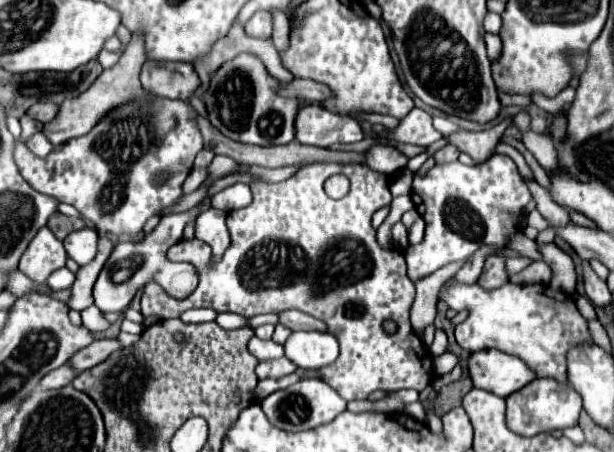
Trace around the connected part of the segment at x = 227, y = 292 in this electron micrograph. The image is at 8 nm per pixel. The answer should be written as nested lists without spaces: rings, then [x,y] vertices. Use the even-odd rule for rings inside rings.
[[[309,164],[309,166],[299,168],[291,178],[287,178],[287,180],[283,180],[283,182],[279,182],[279,184],[251,182],[249,188],[251,188],[251,192],[253,192],[253,202],[251,202],[251,206],[241,208],[241,210],[231,210],[231,212],[227,214],[227,226],[229,226],[229,234],[231,234],[231,244],[229,244],[229,248],[225,250],[223,260],[221,260],[219,264],[215,264],[215,266],[209,266],[209,262],[211,262],[211,248],[209,248],[205,242],[201,242],[201,240],[197,240],[197,238],[193,238],[193,240],[179,240],[173,248],[169,248],[167,258],[173,260],[173,262],[191,262],[191,264],[195,266],[195,270],[199,272],[199,286],[197,286],[187,298],[183,298],[183,300],[171,298],[171,296],[165,294],[159,286],[153,286],[153,284],[145,286],[143,296],[141,296],[141,314],[143,314],[143,318],[149,318],[149,316],[155,316],[155,318],[159,318],[159,320],[165,320],[165,318],[179,318],[185,310],[191,310],[191,308],[213,308],[213,310],[217,310],[217,312],[235,312],[235,314],[241,314],[241,316],[247,316],[247,318],[257,316],[257,314],[267,314],[267,312],[301,310],[301,312],[305,312],[305,314],[311,314],[311,316],[323,320],[323,322],[329,326],[329,332],[331,332],[331,334],[339,340],[339,344],[341,344],[341,354],[339,354],[339,358],[337,358],[333,364],[321,368],[321,372],[319,372],[319,374],[321,374],[321,380],[327,380],[327,384],[329,384],[341,398],[345,398],[345,400],[361,400],[361,398],[367,398],[367,396],[369,396],[371,392],[375,392],[375,390],[383,390],[383,392],[395,392],[395,390],[403,390],[403,388],[413,388],[413,390],[417,390],[417,392],[425,390],[425,388],[431,384],[431,378],[433,378],[433,360],[431,360],[429,348],[421,342],[421,338],[413,332],[413,328],[411,328],[411,324],[409,324],[409,310],[411,310],[411,304],[413,304],[413,300],[415,300],[415,284],[413,284],[413,282],[409,280],[409,276],[407,276],[403,252],[401,252],[399,248],[383,248],[383,246],[379,246],[379,242],[377,242],[377,232],[375,232],[375,228],[371,226],[371,216],[373,216],[373,212],[379,210],[379,208],[383,208],[385,204],[391,204],[391,198],[393,198],[393,196],[391,196],[391,192],[389,192],[389,176],[383,174],[383,172],[377,172],[377,170],[369,168],[369,166],[365,166],[365,164],[353,164],[353,166]],[[339,170],[343,170],[345,176],[349,178],[351,190],[349,190],[349,194],[347,194],[345,198],[333,200],[333,198],[329,198],[329,196],[325,194],[323,182],[325,182],[329,176],[337,174]],[[385,320],[393,320],[393,322],[397,324],[397,332],[395,332],[395,334],[387,334],[387,332],[385,332],[385,328],[383,328],[383,322],[385,322]]]

